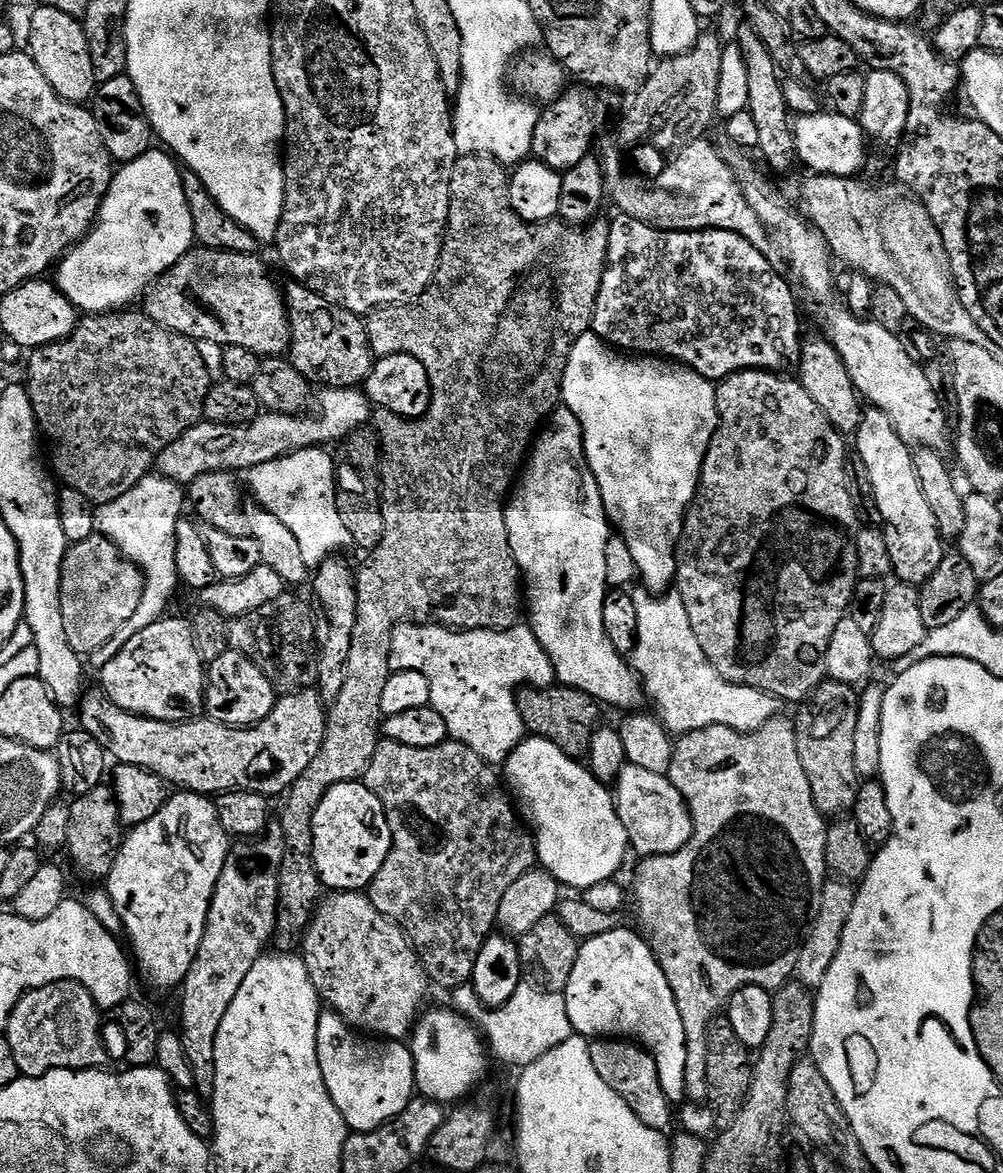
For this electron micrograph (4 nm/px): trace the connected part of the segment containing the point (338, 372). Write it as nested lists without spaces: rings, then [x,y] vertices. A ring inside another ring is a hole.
[[[289,283],[289,288],[283,289],[284,303],[288,305],[288,324],[292,327],[292,343],[290,359],[294,370],[302,374],[313,386],[324,388],[360,388],[373,371],[374,357],[368,341],[368,325],[361,317],[350,310],[322,298],[305,284]]]

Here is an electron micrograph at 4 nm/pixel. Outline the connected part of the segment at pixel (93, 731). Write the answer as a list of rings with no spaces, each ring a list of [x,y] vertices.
[[[89,687],[84,695],[80,697],[78,705],[78,713],[80,712],[79,727],[86,734],[90,734],[90,738],[94,738],[94,742],[98,742],[98,746],[102,746],[102,750],[116,764],[125,764],[126,766],[138,766],[142,770],[146,770],[150,774],[158,774],[158,778],[165,780],[173,789],[183,790],[185,792],[198,792],[202,796],[209,798],[215,797],[222,792],[257,792],[269,798],[279,797],[281,794],[287,793],[292,784],[302,774],[302,770],[306,770],[306,766],[310,766],[310,762],[314,762],[314,758],[318,758],[318,754],[322,750],[322,738],[326,734],[326,726],[328,725],[328,714],[324,699],[321,698],[319,691],[315,687],[302,688],[299,692],[290,692],[281,695],[277,699],[274,710],[270,710],[270,718],[266,718],[262,722],[258,722],[255,728],[231,728],[225,724],[219,724],[207,718],[197,718],[195,720],[183,720],[180,724],[174,722],[162,722],[154,718],[146,718],[145,716],[135,716],[132,712],[122,710],[122,706],[118,706],[109,696],[104,693],[103,687]]]

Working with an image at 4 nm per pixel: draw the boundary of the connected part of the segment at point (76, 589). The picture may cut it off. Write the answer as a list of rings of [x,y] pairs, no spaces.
[[[97,534],[86,538],[86,542],[71,545],[62,562],[62,623],[74,654],[89,658],[102,651],[120,631],[125,631],[130,618],[134,618],[134,610],[138,610],[138,602],[142,602],[143,589],[144,573],[129,564],[108,537]]]

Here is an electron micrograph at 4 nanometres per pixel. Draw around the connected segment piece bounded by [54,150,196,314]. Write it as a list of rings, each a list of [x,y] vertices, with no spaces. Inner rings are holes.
[[[150,150],[142,158],[123,165],[113,175],[100,215],[88,235],[68,249],[55,269],[54,283],[66,299],[84,314],[103,314],[124,310],[141,299],[152,283],[170,266],[174,266],[194,246],[190,206],[186,206],[186,190],[182,186],[181,165],[167,151]]]

